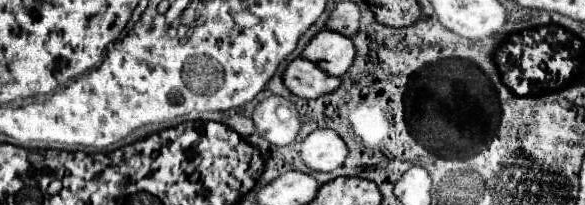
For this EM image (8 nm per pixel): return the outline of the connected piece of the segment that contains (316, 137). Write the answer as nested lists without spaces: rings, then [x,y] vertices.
[[[314,130],[300,144],[300,158],[308,166],[308,170],[330,172],[346,160],[346,144],[332,130]]]

